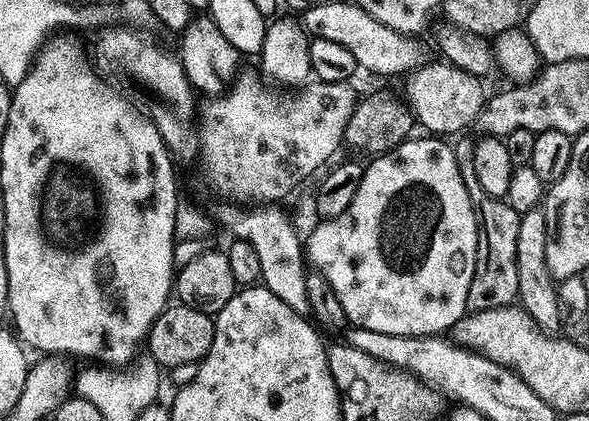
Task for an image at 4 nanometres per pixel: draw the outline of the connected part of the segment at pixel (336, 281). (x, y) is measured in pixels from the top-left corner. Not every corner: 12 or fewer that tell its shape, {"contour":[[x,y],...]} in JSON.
{"contour":[[444,138],[307,235],[353,327],[448,332],[477,211]]}

